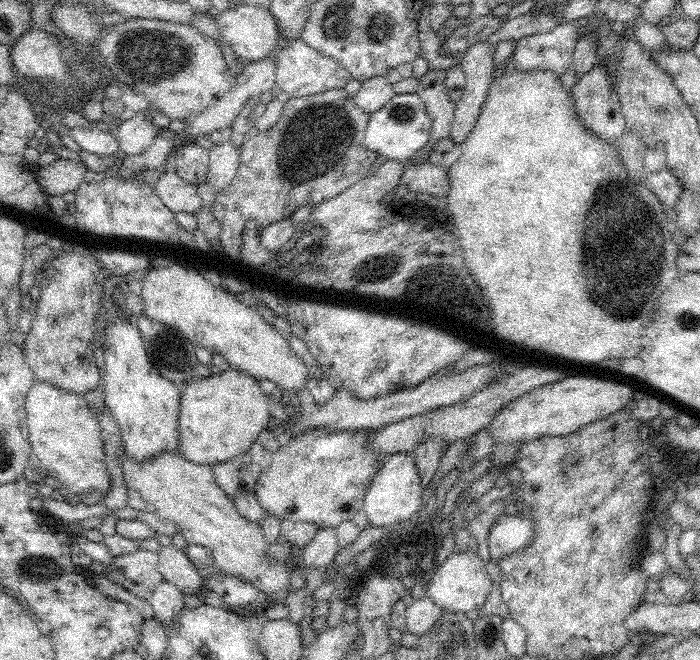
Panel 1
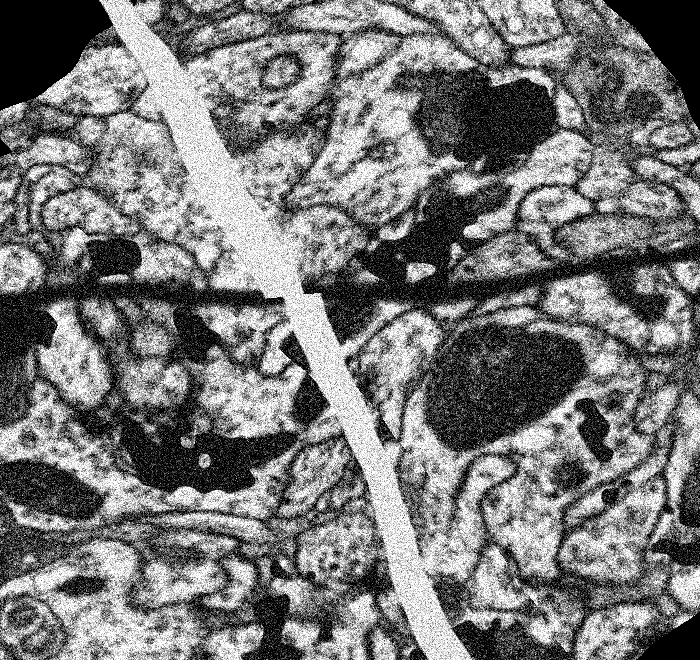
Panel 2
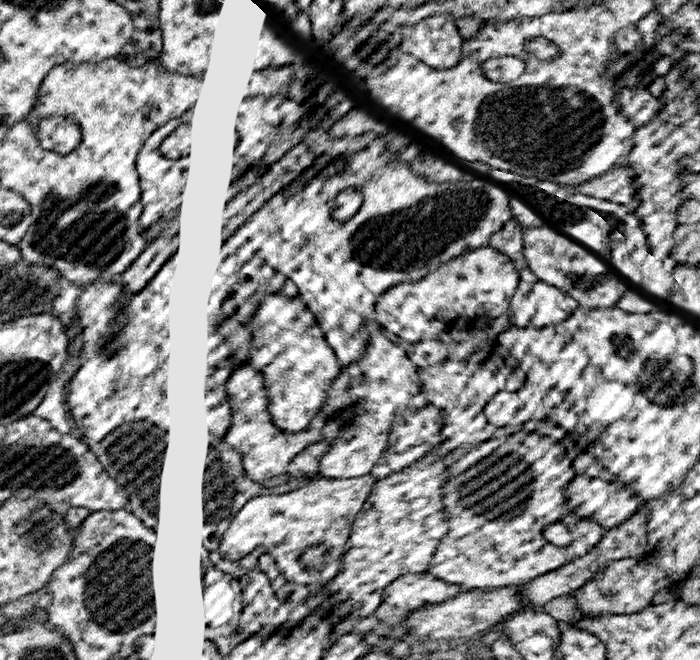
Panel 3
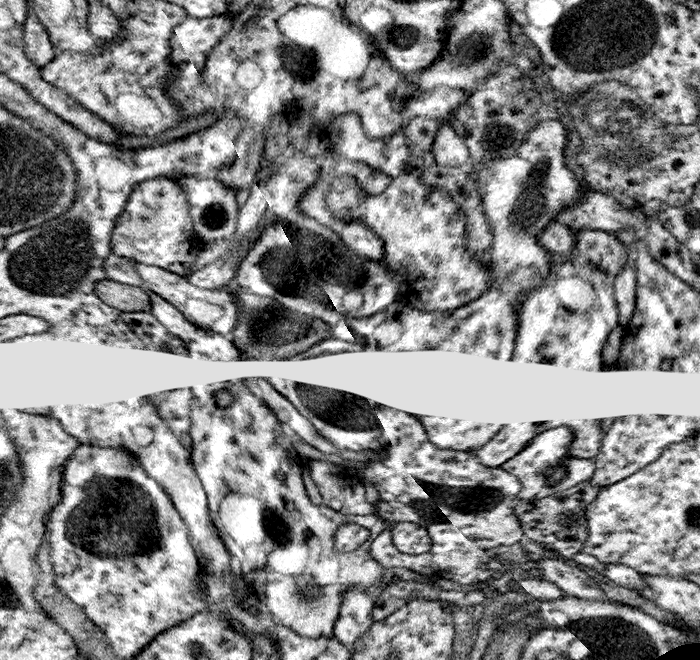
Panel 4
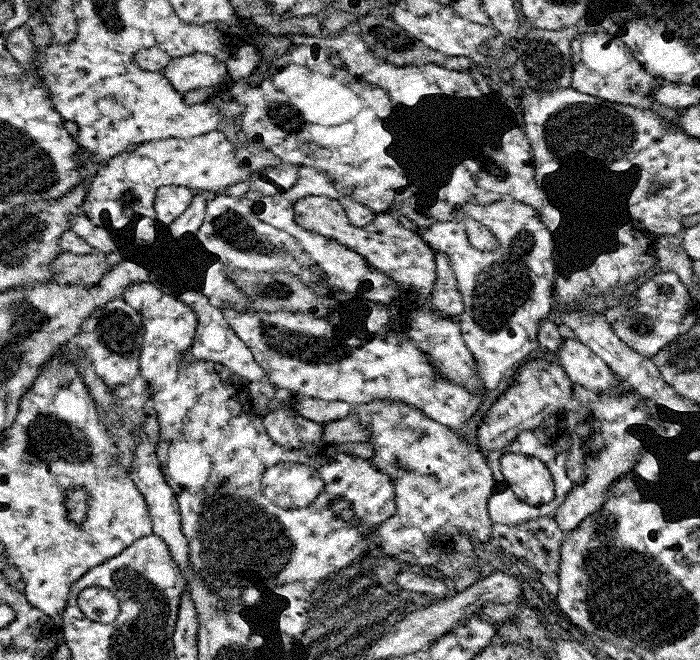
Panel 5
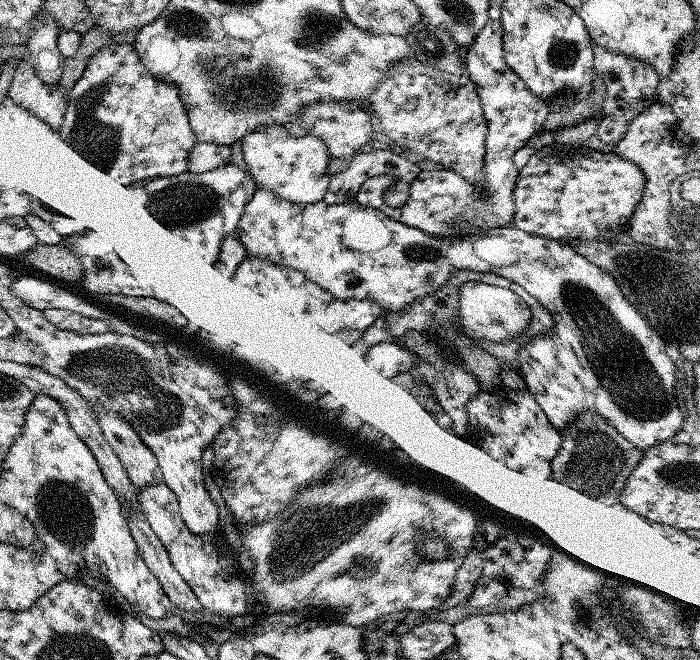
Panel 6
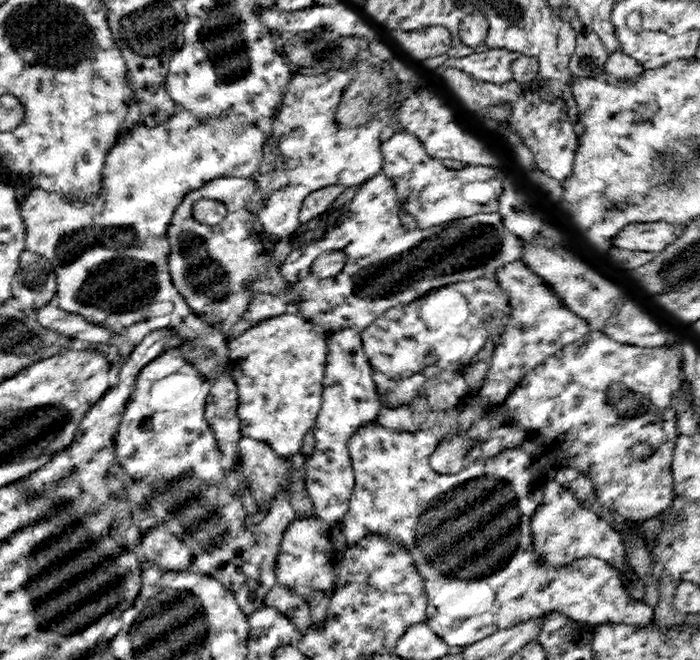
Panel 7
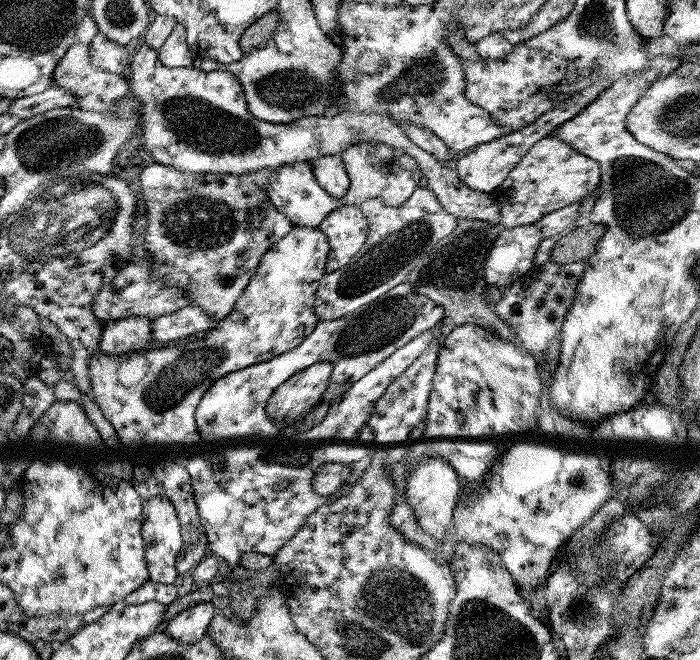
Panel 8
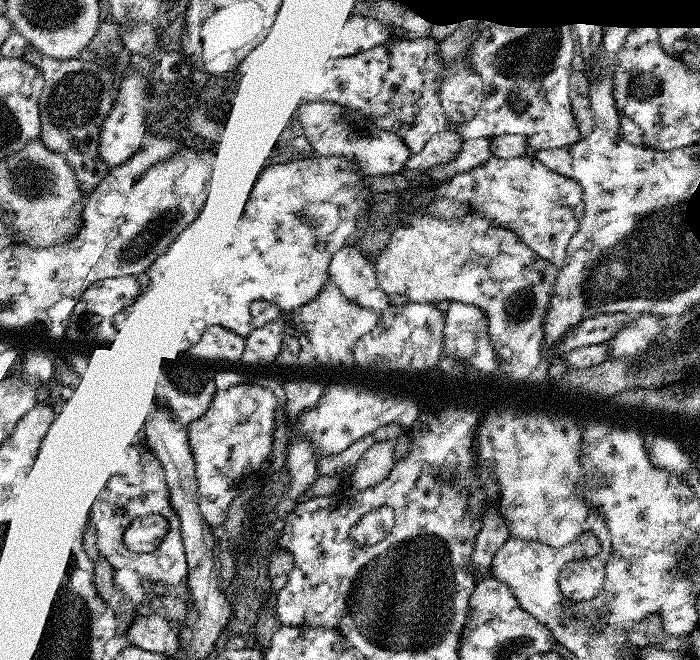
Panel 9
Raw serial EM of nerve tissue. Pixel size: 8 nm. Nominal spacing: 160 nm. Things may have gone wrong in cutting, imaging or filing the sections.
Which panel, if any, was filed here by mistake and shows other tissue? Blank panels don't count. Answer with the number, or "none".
1

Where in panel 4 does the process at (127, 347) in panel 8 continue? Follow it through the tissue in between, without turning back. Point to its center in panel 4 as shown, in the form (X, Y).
(596, 245)

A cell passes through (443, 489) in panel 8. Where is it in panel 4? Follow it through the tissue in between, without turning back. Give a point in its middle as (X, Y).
(354, 620)

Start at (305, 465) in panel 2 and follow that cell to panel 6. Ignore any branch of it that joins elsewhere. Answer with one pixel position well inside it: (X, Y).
(455, 209)

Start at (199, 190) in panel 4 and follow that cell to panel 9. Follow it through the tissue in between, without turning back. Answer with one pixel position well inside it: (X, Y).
(464, 332)

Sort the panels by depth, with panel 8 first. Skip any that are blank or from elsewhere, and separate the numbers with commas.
8, 4, 5, 9, 7, 3, 2, 6

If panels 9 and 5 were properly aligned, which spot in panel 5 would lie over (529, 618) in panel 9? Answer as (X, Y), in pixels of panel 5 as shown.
(125, 558)

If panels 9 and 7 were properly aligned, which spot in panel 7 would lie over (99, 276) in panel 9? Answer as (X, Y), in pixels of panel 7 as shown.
(196, 184)

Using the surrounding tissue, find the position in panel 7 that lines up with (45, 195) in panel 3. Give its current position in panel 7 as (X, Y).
(65, 251)

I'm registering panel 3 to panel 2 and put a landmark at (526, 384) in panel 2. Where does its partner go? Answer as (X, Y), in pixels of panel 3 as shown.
(558, 110)

